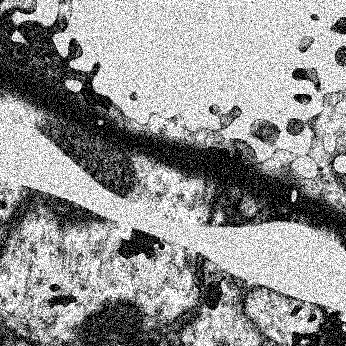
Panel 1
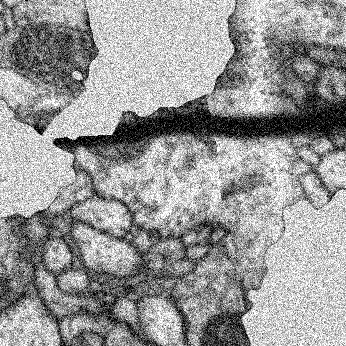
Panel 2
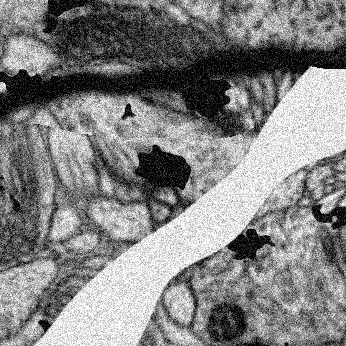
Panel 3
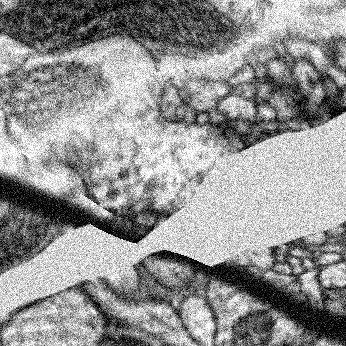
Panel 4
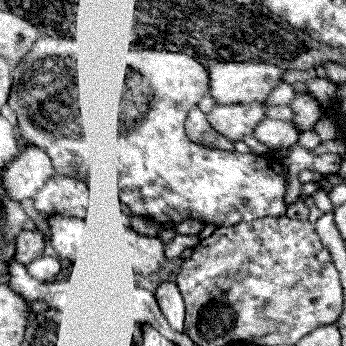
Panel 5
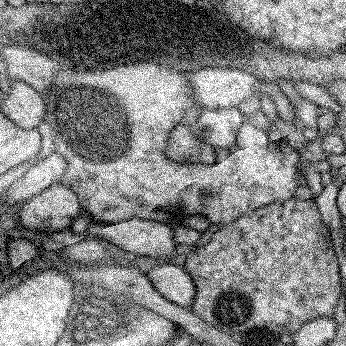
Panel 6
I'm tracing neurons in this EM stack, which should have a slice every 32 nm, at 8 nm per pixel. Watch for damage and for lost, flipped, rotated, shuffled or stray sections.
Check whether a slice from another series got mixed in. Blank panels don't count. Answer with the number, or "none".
1

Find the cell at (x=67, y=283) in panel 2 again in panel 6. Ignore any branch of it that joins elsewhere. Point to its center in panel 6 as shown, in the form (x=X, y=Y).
(x=88, y=252)

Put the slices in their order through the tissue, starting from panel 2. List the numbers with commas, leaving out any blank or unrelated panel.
2, 5, 4, 6, 3

